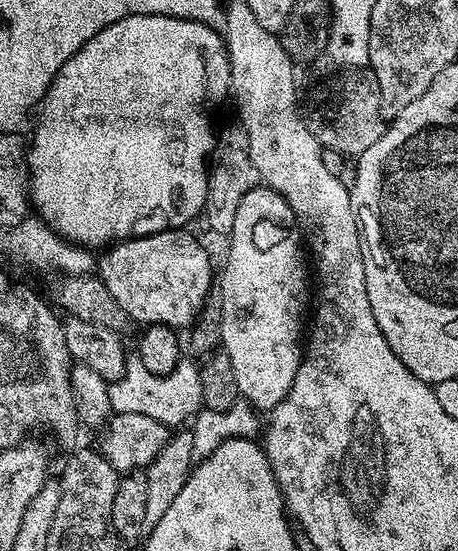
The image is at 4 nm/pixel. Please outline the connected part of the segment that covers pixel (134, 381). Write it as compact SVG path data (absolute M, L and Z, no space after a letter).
M137 356L126 359L126 368L109 383L110 408L119 414L136 412L136 416L152 416L160 424L171 428L181 427L199 409L203 409L202 374L189 360L178 363L176 369L167 374L153 374L144 368Z

